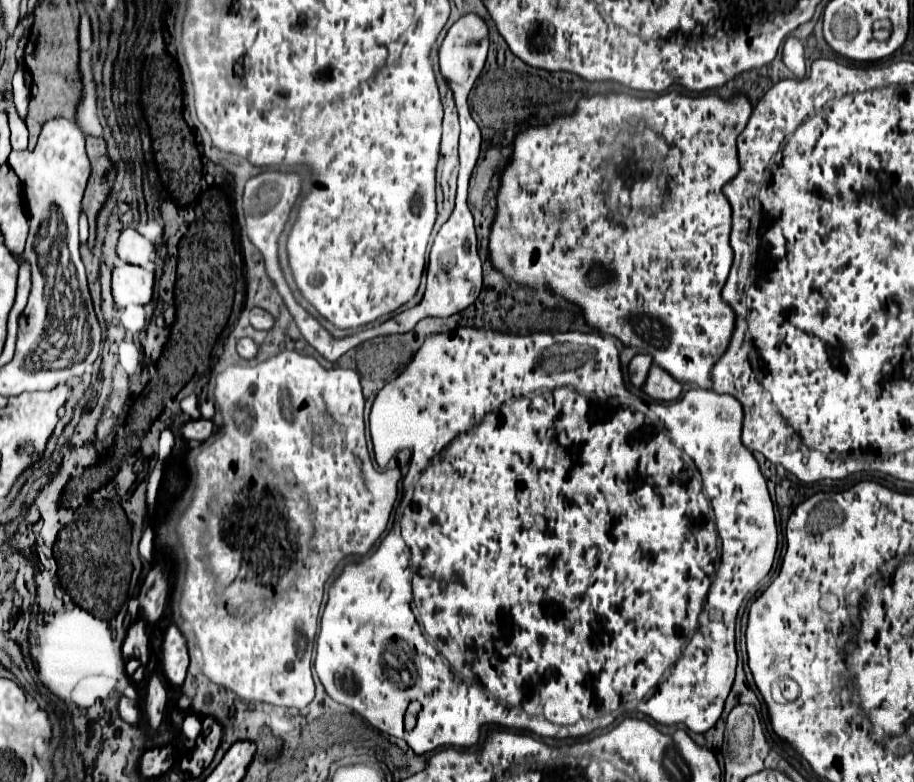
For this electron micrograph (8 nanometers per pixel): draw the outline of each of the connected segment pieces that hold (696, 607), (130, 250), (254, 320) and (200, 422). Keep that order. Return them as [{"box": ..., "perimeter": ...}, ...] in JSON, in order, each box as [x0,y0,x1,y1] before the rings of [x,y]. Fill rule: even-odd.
[{"box":[315,327,777,755],"perimeter":[[[461,327],[461,329],[449,331],[449,333],[427,337],[423,347],[415,353],[411,363],[405,367],[405,371],[395,381],[387,383],[379,391],[375,403],[373,403],[369,423],[371,423],[371,439],[373,439],[373,451],[375,451],[377,465],[385,467],[389,463],[389,459],[392,459],[399,449],[413,451],[411,461],[409,461],[409,473],[403,477],[403,496],[396,510],[404,510],[406,507],[407,509],[401,519],[396,519],[393,528],[387,533],[387,537],[382,539],[377,550],[373,551],[371,555],[367,555],[361,563],[347,565],[343,569],[343,573],[335,579],[335,583],[331,585],[329,601],[327,601],[323,617],[321,617],[321,631],[319,631],[317,645],[315,645],[315,669],[317,669],[317,675],[319,675],[327,695],[331,699],[353,709],[355,713],[359,713],[363,719],[367,719],[379,731],[403,739],[417,755],[425,755],[425,753],[435,751],[439,747],[471,747],[479,739],[479,729],[489,723],[503,725],[509,729],[529,729],[541,737],[578,738],[581,735],[591,733],[593,729],[609,727],[616,717],[623,715],[625,711],[627,713],[637,711],[637,713],[649,715],[651,719],[665,723],[665,725],[685,723],[685,727],[691,729],[693,733],[705,733],[707,729],[711,729],[717,723],[717,719],[723,713],[723,705],[725,705],[725,699],[731,691],[731,685],[735,679],[735,667],[737,667],[737,653],[735,653],[737,611],[739,611],[743,599],[747,597],[747,593],[753,591],[765,579],[765,575],[769,573],[769,569],[773,565],[773,557],[777,551],[777,525],[775,525],[773,503],[769,497],[765,477],[761,475],[753,453],[747,451],[741,443],[741,423],[743,423],[741,403],[731,395],[719,395],[719,393],[713,393],[707,389],[689,389],[683,395],[683,399],[673,401],[673,403],[651,403],[651,405],[643,403],[637,395],[629,393],[629,389],[623,383],[623,373],[621,373],[621,365],[619,365],[619,351],[613,341],[615,341],[613,337],[599,335],[599,333],[573,331],[573,333],[553,333],[553,335],[547,335],[547,333],[505,335],[505,333],[495,333],[495,331]],[[411,699],[419,699],[423,709],[419,713],[417,725],[407,733],[405,725],[403,725],[403,715],[405,715],[405,709]]]},{"box":[117,229,155,267],"perimeter":[[[123,229],[117,239],[117,257],[123,263],[149,267],[153,251],[155,251],[153,243],[133,229]]]},{"box":[249,309,273,331],"perimeter":[[[251,309],[251,315],[249,315],[249,323],[251,327],[255,329],[265,329],[269,331],[269,325],[273,325],[273,317],[269,317],[269,313],[265,313],[263,309]]]},{"box":[179,419,215,441],"perimeter":[[[197,419],[197,421],[187,421],[179,433],[185,441],[205,441],[213,435],[215,425],[209,419]]]}]

